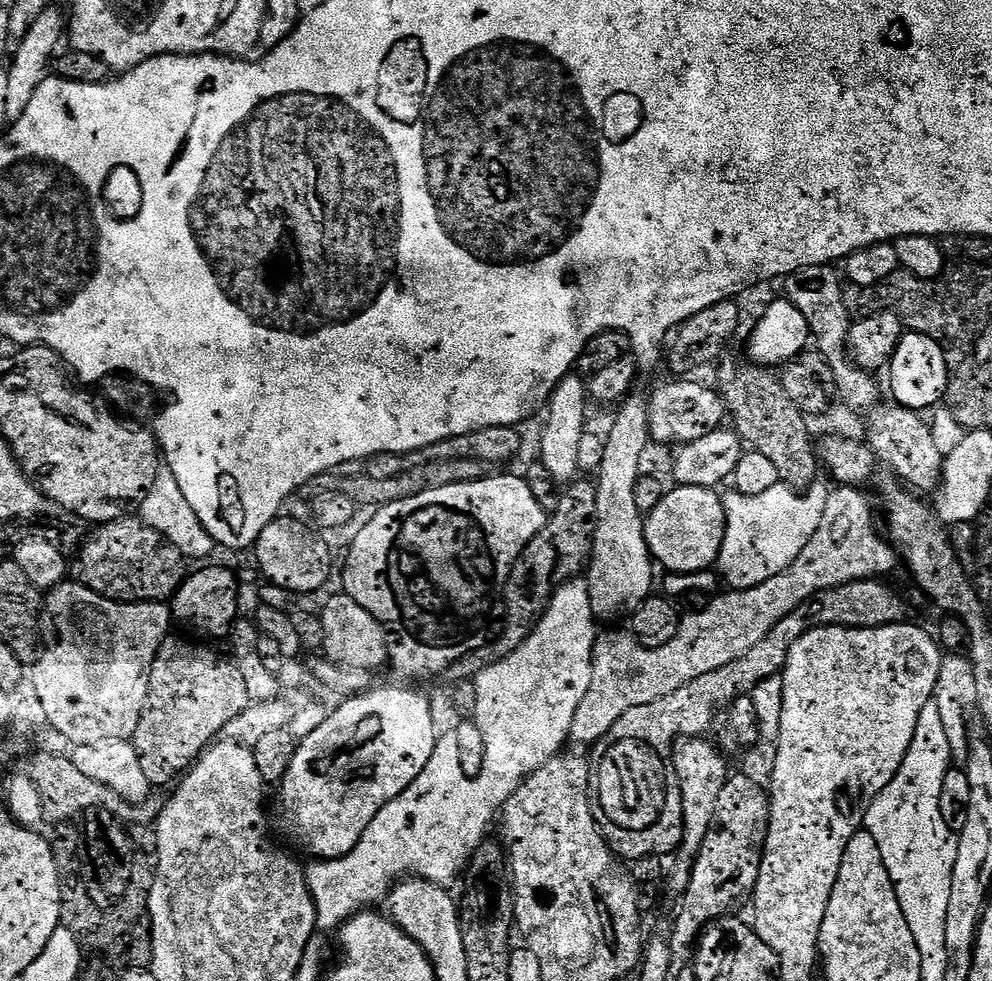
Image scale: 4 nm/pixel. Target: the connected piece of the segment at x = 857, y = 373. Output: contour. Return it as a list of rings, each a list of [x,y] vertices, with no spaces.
[[[823,264],[822,266],[806,266],[797,272],[791,272],[783,281],[787,295],[794,306],[802,310],[808,323],[808,331],[815,347],[830,362],[834,370],[836,388],[843,403],[857,410],[872,410],[881,403],[880,388],[876,385],[877,378],[871,371],[864,371],[850,359],[846,351],[849,343],[849,329],[852,327],[853,317],[848,315],[844,301],[845,281],[836,273],[835,267]]]

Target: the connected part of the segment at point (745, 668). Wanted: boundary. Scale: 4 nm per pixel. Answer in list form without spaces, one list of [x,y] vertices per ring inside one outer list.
[[[883,579],[855,580],[821,592],[819,596],[808,601],[806,607],[801,606],[791,612],[750,654],[730,662],[730,666],[722,666],[722,670],[702,674],[702,678],[694,678],[682,690],[674,690],[674,694],[666,694],[666,698],[658,698],[658,702],[646,702],[646,706],[634,706],[634,710],[626,710],[618,722],[614,722],[612,731],[606,740],[615,746],[618,738],[628,736],[639,738],[646,744],[656,747],[659,756],[669,761],[674,756],[674,745],[678,738],[700,738],[708,731],[717,711],[727,709],[740,696],[751,694],[763,680],[771,676],[780,676],[786,666],[786,658],[790,654],[790,646],[802,638],[809,628],[840,624],[844,628],[881,628],[891,624],[902,624],[909,619],[908,604]]]

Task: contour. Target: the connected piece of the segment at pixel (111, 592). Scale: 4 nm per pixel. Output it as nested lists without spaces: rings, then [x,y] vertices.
[[[139,518],[115,520],[109,524],[99,525],[96,532],[85,539],[78,555],[74,560],[75,579],[86,584],[99,596],[108,600],[118,600],[121,604],[135,604],[137,602],[168,602],[176,595],[186,575],[186,557],[171,544],[165,542],[155,530],[146,526]]]

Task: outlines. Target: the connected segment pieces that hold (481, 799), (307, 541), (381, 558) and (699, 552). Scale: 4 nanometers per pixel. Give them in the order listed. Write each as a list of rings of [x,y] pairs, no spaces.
[[[573,578],[568,581],[567,584],[560,585],[559,588],[556,589],[556,593],[553,594],[551,602],[548,604],[548,608],[544,611],[543,616],[540,617],[539,620],[536,622],[536,629],[532,631],[530,634],[530,638],[526,638],[526,642],[523,644],[521,648],[518,650],[514,650],[514,654],[510,654],[506,658],[502,658],[497,664],[494,666],[490,666],[486,670],[482,670],[479,674],[474,677],[474,683],[476,689],[478,690],[478,710],[476,711],[476,715],[474,717],[474,721],[476,722],[478,729],[482,732],[482,742],[484,742],[485,746],[485,764],[482,766],[482,772],[478,774],[478,776],[474,778],[470,778],[464,773],[463,770],[463,762],[459,758],[459,744],[456,741],[455,735],[448,734],[448,736],[441,735],[439,739],[436,741],[436,749],[434,750],[434,754],[430,758],[430,762],[426,762],[426,770],[422,770],[422,774],[418,774],[418,778],[413,782],[406,792],[403,792],[398,798],[394,798],[391,800],[387,806],[386,812],[387,815],[392,815],[392,817],[387,820],[387,815],[381,814],[377,816],[374,822],[370,822],[370,826],[366,826],[366,834],[362,834],[362,838],[358,842],[358,846],[354,846],[354,850],[350,854],[346,854],[342,858],[338,858],[337,860],[321,860],[319,862],[312,862],[312,865],[307,865],[306,868],[306,875],[308,877],[308,889],[310,890],[310,894],[314,898],[314,902],[316,903],[316,927],[322,933],[324,932],[332,932],[335,933],[337,929],[343,925],[344,921],[352,919],[353,916],[356,915],[358,912],[362,912],[368,909],[371,909],[373,906],[376,906],[376,903],[381,900],[381,902],[387,901],[389,893],[392,891],[394,885],[399,881],[401,878],[408,877],[408,878],[419,878],[421,880],[429,880],[430,882],[434,882],[435,884],[442,884],[445,886],[452,886],[452,883],[455,882],[456,879],[460,876],[460,871],[467,869],[469,867],[470,861],[473,856],[476,854],[477,848],[480,847],[481,844],[485,843],[486,837],[484,836],[488,832],[488,828],[495,818],[503,811],[505,803],[508,802],[509,798],[514,795],[514,793],[518,790],[518,786],[522,786],[524,784],[524,780],[530,774],[534,774],[534,770],[538,770],[540,767],[543,766],[546,762],[550,762],[556,756],[561,755],[562,748],[560,748],[560,744],[568,744],[570,740],[570,726],[574,726],[574,714],[578,714],[578,706],[582,706],[582,700],[586,698],[586,694],[590,690],[590,682],[592,681],[592,651],[595,649],[596,646],[596,638],[598,635],[598,624],[597,621],[594,619],[592,615],[592,607],[590,606],[590,594],[588,593],[588,581],[584,578]]]
[[[288,514],[277,516],[266,530],[262,530],[254,545],[254,564],[259,575],[267,583],[282,586],[293,594],[318,591],[332,576],[332,552],[319,536],[321,533],[316,532],[311,532],[300,520],[291,520]]]
[[[489,476],[476,481],[467,481],[464,484],[443,486],[442,489],[426,490],[416,497],[406,498],[404,501],[390,502],[389,505],[378,507],[371,513],[372,516],[356,532],[352,545],[348,548],[348,561],[344,564],[344,588],[343,591],[362,610],[379,622],[381,628],[394,641],[390,648],[390,668],[400,676],[408,680],[428,680],[431,676],[443,677],[448,668],[458,662],[464,656],[469,656],[474,650],[484,647],[489,643],[488,627],[492,624],[492,615],[498,612],[498,605],[504,595],[504,588],[508,585],[508,579],[512,568],[520,555],[524,553],[524,547],[528,545],[536,535],[544,529],[546,513],[540,505],[541,497],[532,493],[532,488],[520,476]]]
[[[700,486],[673,487],[644,518],[644,533],[652,559],[672,574],[706,572],[719,561],[726,534],[724,496],[715,488]]]

